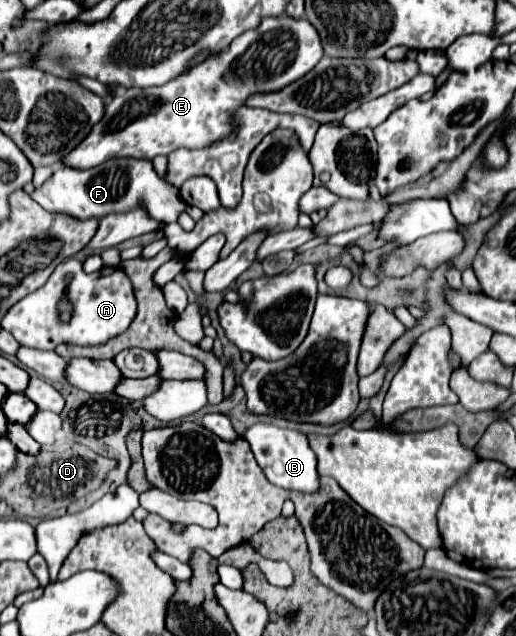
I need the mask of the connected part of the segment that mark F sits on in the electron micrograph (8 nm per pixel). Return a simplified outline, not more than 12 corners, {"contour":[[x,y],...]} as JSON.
{"contour":[[146,159],[60,165],[32,193],[50,213],[102,219],[186,209]]}

